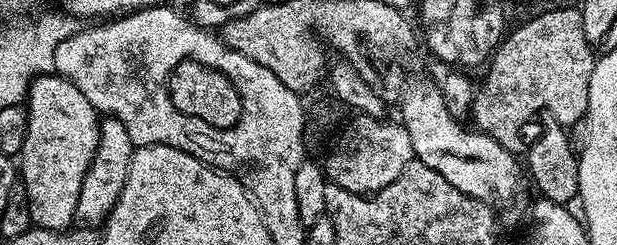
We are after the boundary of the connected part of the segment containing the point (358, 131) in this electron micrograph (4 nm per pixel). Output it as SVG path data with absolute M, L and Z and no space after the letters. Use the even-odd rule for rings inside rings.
M357 115L340 130L337 146L324 154L323 168L328 184L343 187L352 193L377 193L383 187L395 183L399 175L415 160L411 147L411 135L396 120Z

